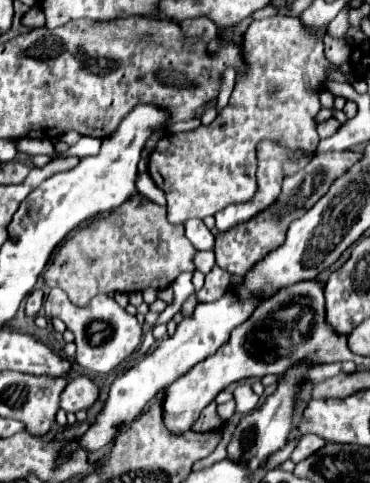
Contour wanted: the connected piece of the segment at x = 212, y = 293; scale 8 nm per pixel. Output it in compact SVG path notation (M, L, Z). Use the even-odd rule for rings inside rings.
M214 266L212 272L206 276L204 288L196 294L198 300L200 302L214 302L214 300L218 300L226 292L228 282L230 282L230 274L226 274L222 268Z

